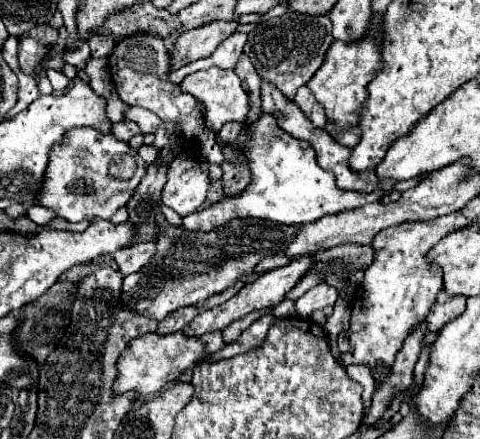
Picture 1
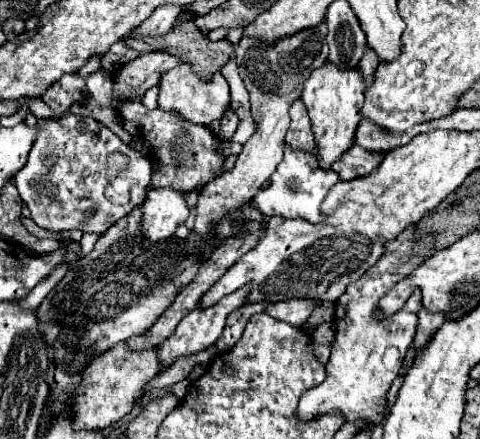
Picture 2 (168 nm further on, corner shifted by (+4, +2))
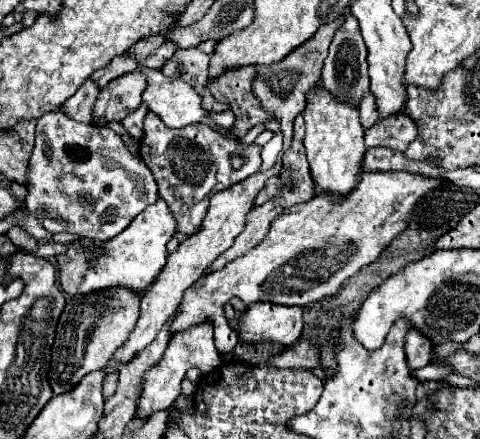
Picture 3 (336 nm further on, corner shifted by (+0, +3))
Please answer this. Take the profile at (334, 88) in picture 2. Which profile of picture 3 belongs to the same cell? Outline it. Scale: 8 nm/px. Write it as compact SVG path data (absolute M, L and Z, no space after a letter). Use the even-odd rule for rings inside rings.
M322 84L310 92L310 104L306 104L304 112L306 120L306 136L304 146L312 170L312 178L316 184L316 194L348 194L360 174L360 164L366 152L364 146L364 128L360 124L358 108L350 108L350 104L338 104Z

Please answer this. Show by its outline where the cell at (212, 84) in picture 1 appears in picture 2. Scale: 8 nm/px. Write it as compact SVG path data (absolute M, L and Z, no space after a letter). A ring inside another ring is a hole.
M176 65L170 71L162 73L160 79L160 93L158 93L158 107L164 111L176 113L180 119L196 123L196 125L208 125L224 115L224 111L230 107L230 89L222 73L216 73L212 79L202 81L196 77L190 69L190 65Z

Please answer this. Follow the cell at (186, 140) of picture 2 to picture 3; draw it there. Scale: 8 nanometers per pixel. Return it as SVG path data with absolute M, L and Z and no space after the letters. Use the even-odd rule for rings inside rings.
M148 112L144 118L144 136L140 144L140 156L150 166L156 182L158 182L158 194L168 202L170 210L174 212L178 220L178 230L184 234L198 232L206 210L210 196L214 192L220 192L250 174L260 170L260 146L250 144L242 150L242 144L226 138L224 134L216 132L214 128L206 124L192 124L180 130L168 128L154 116L154 112ZM232 156L242 156L244 164L234 170L232 168Z

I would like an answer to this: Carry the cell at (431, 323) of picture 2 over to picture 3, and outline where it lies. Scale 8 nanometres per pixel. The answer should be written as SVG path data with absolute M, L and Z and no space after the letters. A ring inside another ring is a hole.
M410 328L410 332L406 334L406 358L412 370L430 364L434 354L434 344L426 340L428 336L422 336L422 332L416 332L416 330L418 328Z

